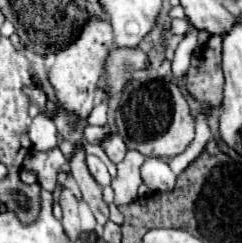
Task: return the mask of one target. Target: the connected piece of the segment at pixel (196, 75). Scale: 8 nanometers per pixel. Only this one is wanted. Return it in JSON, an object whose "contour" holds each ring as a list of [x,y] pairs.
{"contour":[[[213,34],[209,38],[201,58],[203,58],[203,66],[193,68],[193,72],[187,72],[185,84],[187,84],[187,92],[193,98],[205,102],[207,108],[213,108],[221,104],[223,86],[225,86],[225,78],[221,70],[221,36],[219,34]]]}

